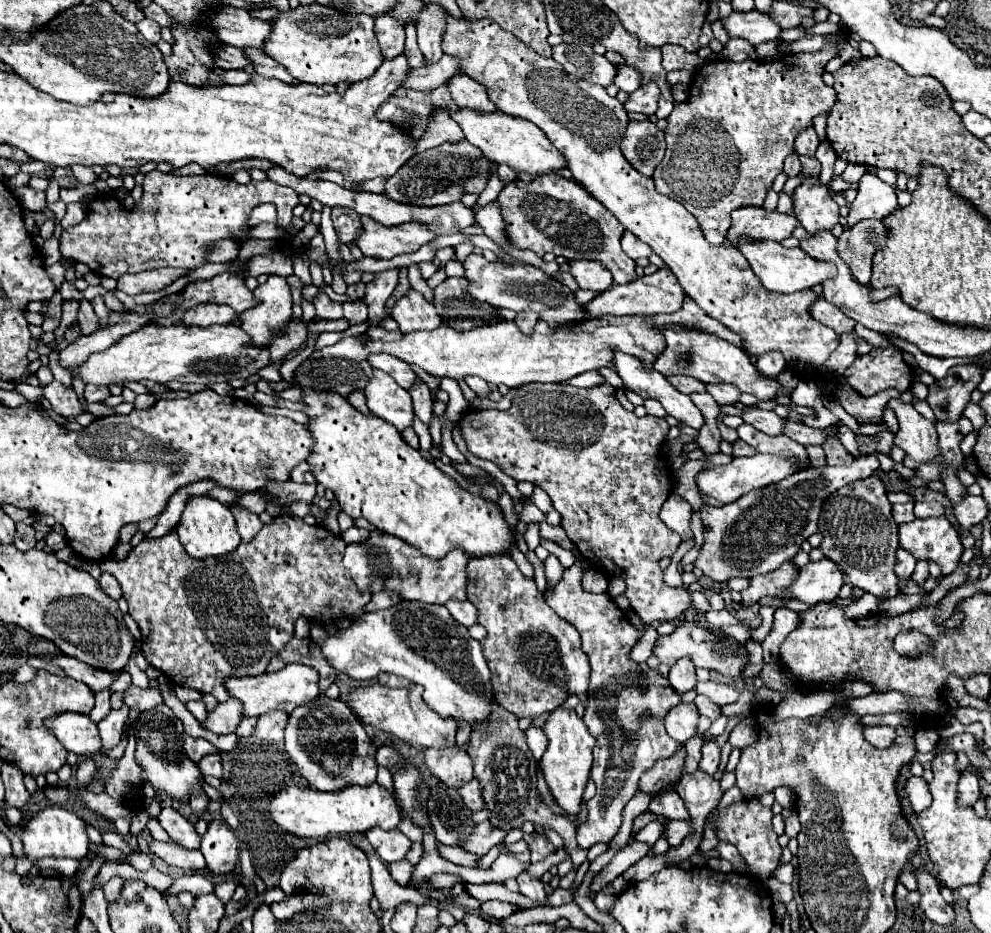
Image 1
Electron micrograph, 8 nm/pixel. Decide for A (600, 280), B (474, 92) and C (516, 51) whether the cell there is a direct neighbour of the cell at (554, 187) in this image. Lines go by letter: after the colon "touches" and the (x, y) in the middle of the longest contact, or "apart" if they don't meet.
A: touches (598, 262)
B: apart
C: touches (601, 203)

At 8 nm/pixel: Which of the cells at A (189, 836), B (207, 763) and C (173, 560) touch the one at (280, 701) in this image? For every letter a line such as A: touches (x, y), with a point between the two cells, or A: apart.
A: apart
B: apart
C: touches (238, 676)

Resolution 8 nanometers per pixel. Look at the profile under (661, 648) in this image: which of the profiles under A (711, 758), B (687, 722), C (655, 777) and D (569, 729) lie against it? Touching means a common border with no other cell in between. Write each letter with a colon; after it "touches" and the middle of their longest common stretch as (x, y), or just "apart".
A: apart
B: apart
C: apart
D: apart

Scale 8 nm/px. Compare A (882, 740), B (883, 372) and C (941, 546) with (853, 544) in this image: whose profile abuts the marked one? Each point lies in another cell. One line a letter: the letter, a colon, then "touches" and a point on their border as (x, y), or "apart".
A: apart
B: apart
C: touches (897, 536)

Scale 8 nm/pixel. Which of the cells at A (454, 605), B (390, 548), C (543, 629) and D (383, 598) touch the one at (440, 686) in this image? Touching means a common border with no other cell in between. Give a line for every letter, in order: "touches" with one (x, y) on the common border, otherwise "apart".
A: touches (455, 619)
B: touches (424, 602)
C: touches (489, 671)
D: touches (383, 608)

